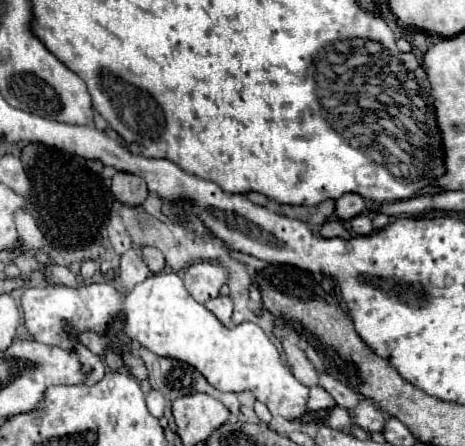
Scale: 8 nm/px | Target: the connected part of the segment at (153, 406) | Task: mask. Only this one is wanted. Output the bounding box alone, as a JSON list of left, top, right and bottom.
[147,390,165,418]

